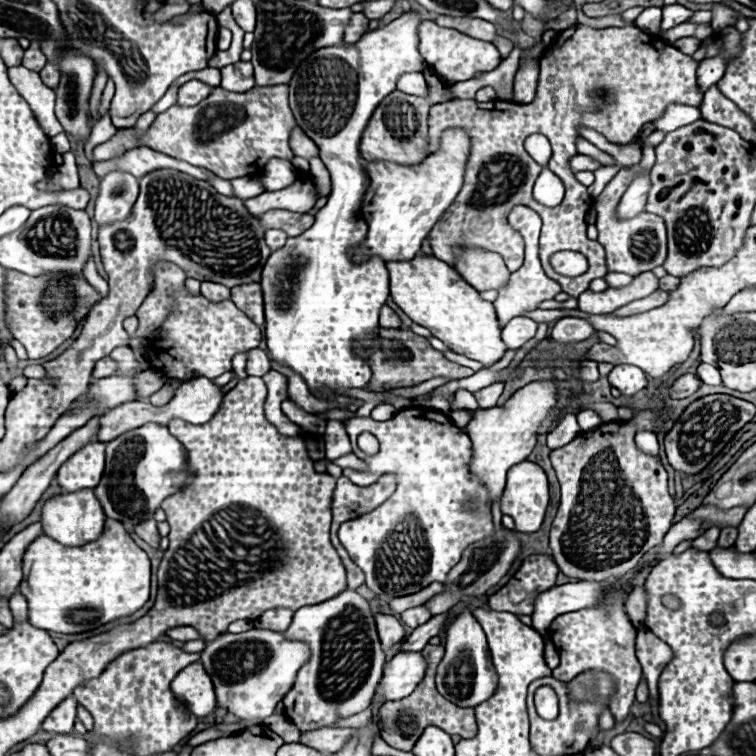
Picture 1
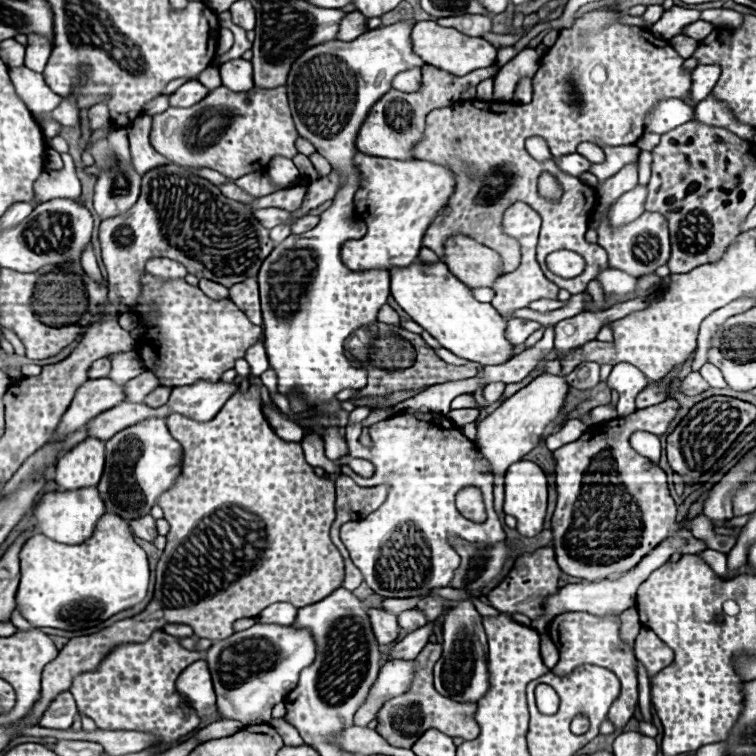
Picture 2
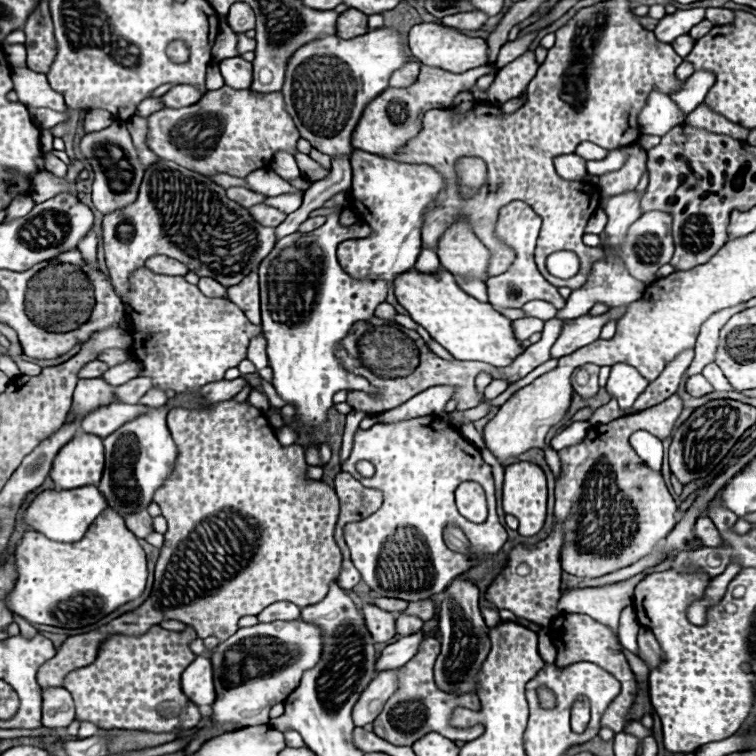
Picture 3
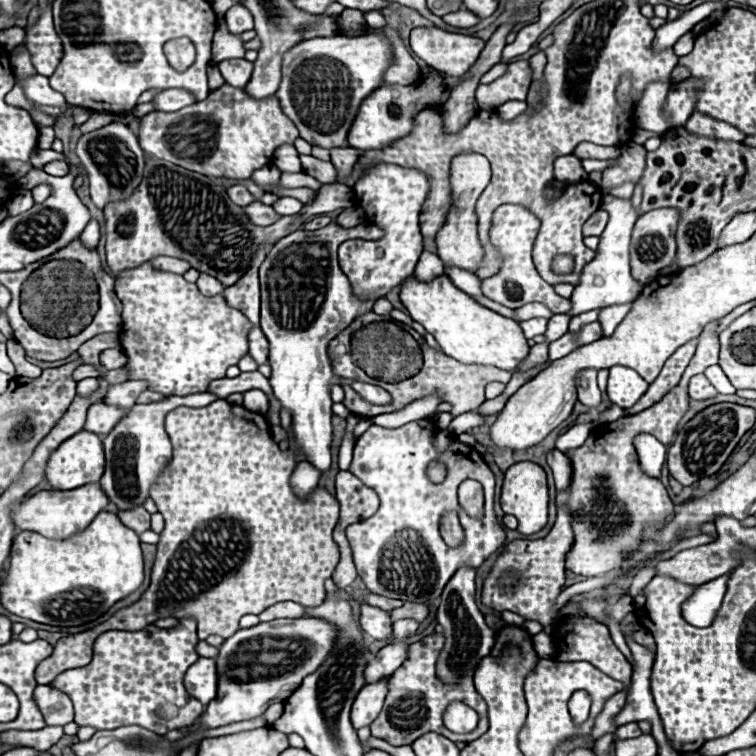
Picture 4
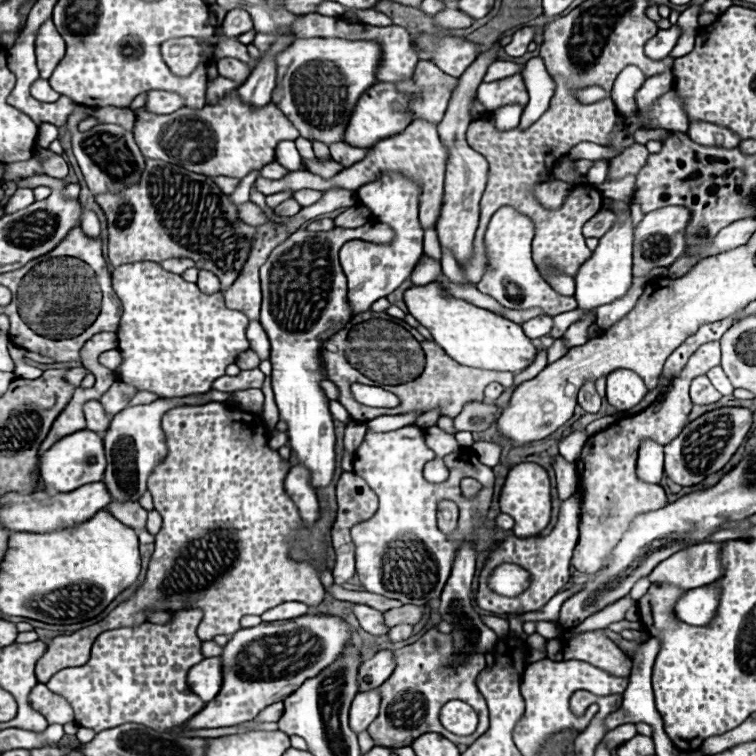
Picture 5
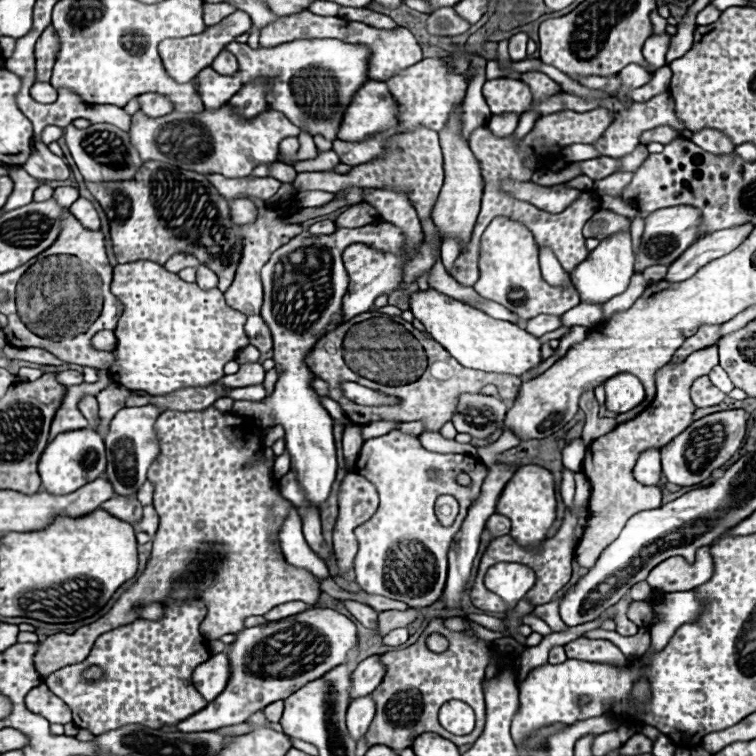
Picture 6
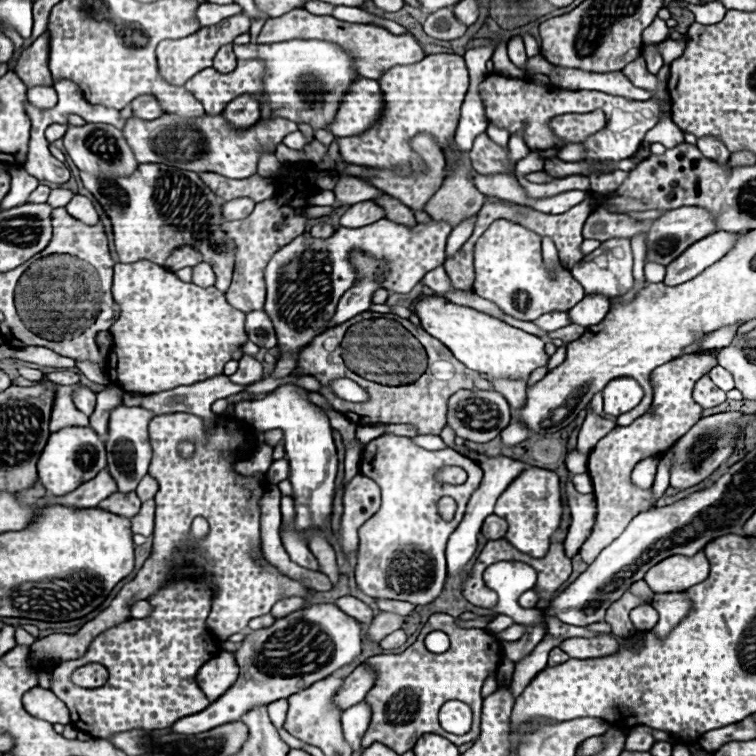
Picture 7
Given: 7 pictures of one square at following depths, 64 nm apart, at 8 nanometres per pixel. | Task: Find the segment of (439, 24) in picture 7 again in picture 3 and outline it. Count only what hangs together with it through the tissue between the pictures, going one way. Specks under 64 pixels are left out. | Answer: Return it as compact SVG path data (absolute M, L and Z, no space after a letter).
M464 12L462 16L446 16L442 20L442 24L450 26L450 28L458 28L458 30L476 32L486 24L486 20L488 20L488 16L484 12Z

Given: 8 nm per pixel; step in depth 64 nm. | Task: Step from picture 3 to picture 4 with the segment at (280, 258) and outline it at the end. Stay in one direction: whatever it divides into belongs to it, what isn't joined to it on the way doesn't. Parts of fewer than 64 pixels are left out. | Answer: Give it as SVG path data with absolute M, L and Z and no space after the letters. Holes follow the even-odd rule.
M332 220L326 228L314 232L300 232L300 236L296 236L294 232L284 236L280 242L274 244L274 248L268 252L266 260L260 266L260 288L262 288L260 326L270 342L270 366L272 366L270 384L274 388L276 398L282 402L282 408L288 408L292 414L292 436L296 440L300 454L304 456L306 462L314 464L320 472L326 472L332 462L330 460L330 442L332 442L330 388L342 382L342 378L334 374L332 362L328 358L328 342L334 340L342 330L346 330L352 324L352 320L372 312L372 306L376 302L376 300L362 300L354 296L346 274L338 266L336 250L346 240L355 238L377 240L380 236L382 230L378 230L376 226L360 224L354 228L342 228L336 224L336 220ZM354 380L350 385L372 404L390 404L390 394L386 390L382 390L380 386L366 384L366 382L360 382L360 380Z

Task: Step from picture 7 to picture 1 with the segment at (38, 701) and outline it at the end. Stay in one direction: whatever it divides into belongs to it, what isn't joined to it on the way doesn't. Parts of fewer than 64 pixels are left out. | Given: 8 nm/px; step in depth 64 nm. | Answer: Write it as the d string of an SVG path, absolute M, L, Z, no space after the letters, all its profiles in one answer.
M68 696L58 708L50 712L50 716L42 724L42 730L54 734L70 734L74 730L74 720L76 720L76 700Z

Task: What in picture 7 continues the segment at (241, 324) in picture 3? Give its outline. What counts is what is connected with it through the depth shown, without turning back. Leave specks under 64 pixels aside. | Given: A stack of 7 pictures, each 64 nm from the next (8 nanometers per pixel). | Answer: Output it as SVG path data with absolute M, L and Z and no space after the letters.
M148 260L114 266L112 296L120 306L120 316L110 328L114 336L108 356L108 376L126 392L158 394L176 386L190 386L222 374L222 368L232 360L232 352L244 346L244 312L232 308L224 292L200 288L192 282L182 282Z

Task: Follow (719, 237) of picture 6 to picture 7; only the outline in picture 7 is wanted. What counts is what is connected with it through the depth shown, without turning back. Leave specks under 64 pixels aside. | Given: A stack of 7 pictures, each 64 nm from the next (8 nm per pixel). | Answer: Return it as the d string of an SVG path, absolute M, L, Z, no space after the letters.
M718 230L698 240L698 244L692 244L690 248L686 248L686 252L682 252L682 256L678 256L678 260L674 260L674 264L666 268L664 284L676 286L686 280L692 280L704 268L720 260L732 248L732 244L736 244L740 234L744 232L720 232Z

